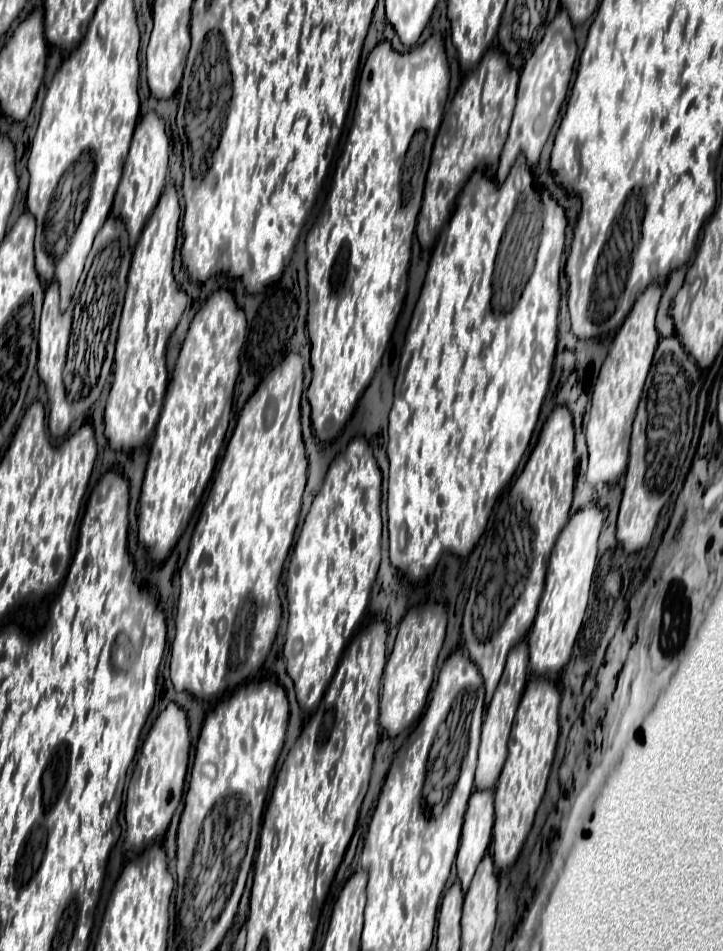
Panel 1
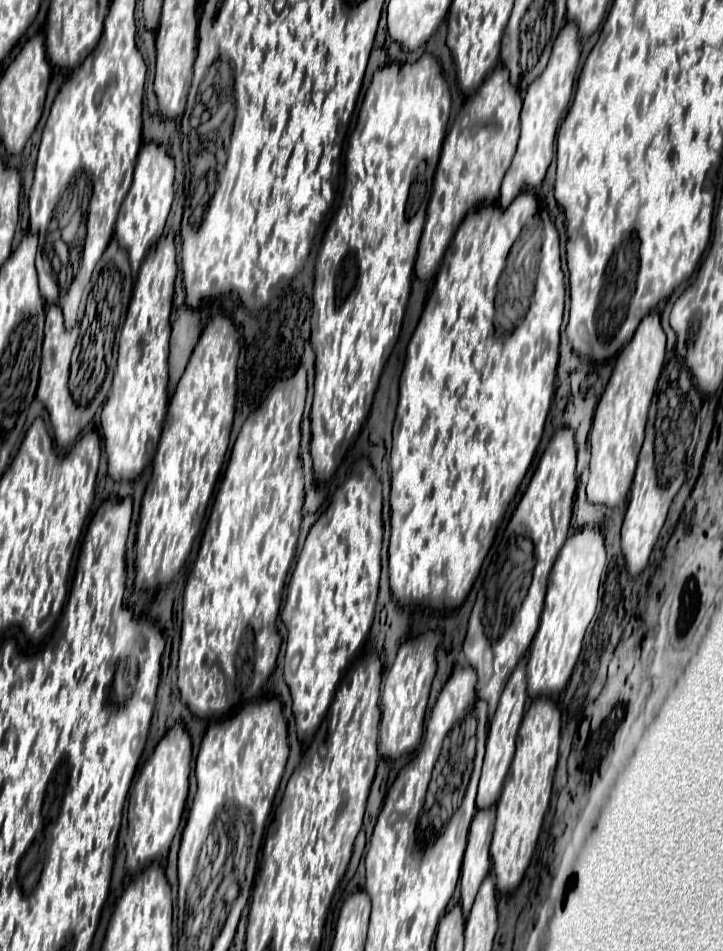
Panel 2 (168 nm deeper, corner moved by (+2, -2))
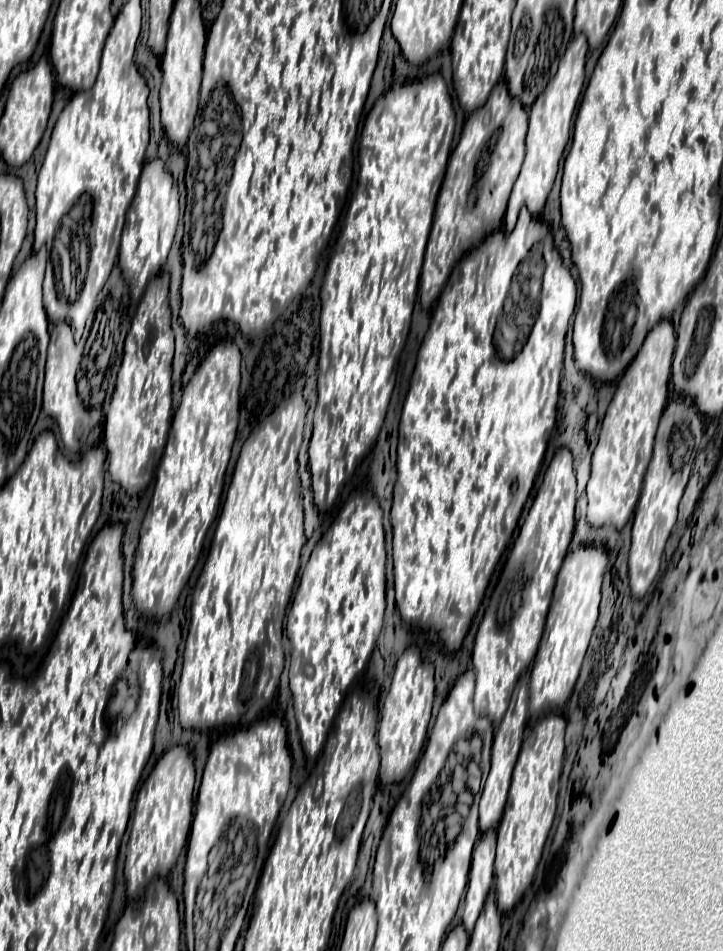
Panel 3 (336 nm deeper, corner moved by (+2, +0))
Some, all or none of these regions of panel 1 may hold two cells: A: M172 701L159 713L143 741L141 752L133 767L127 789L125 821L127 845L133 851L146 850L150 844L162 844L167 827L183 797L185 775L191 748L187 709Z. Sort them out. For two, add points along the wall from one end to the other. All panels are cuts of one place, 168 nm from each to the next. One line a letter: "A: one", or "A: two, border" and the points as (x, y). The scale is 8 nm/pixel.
A: one

